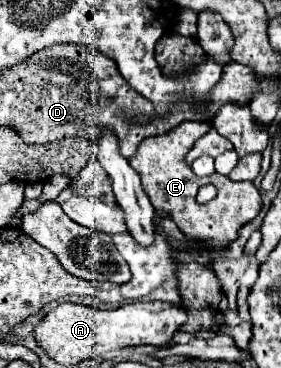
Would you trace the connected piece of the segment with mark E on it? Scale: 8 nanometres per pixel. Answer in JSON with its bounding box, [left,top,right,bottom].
[130,121,262,249]

